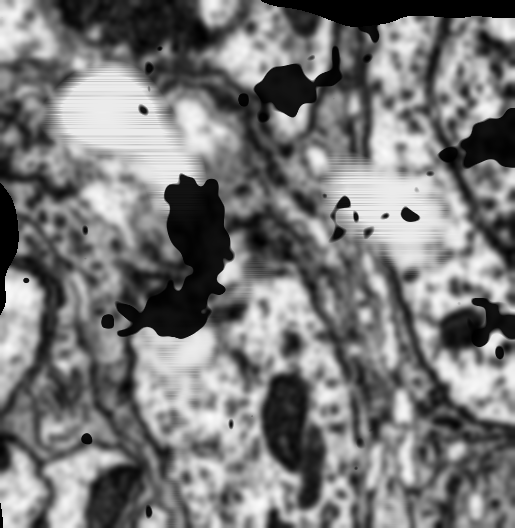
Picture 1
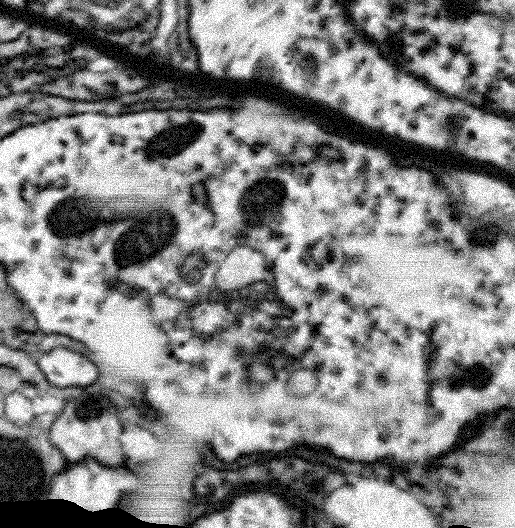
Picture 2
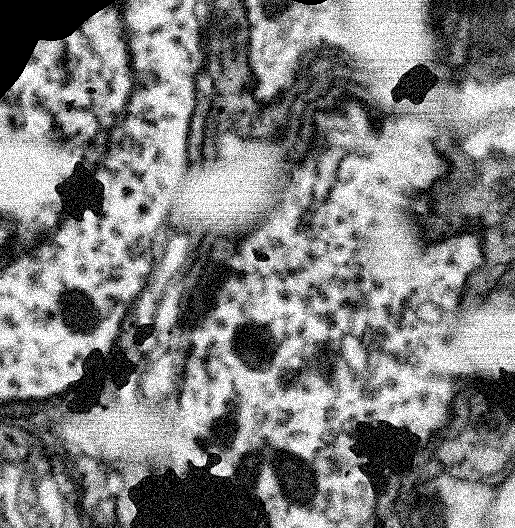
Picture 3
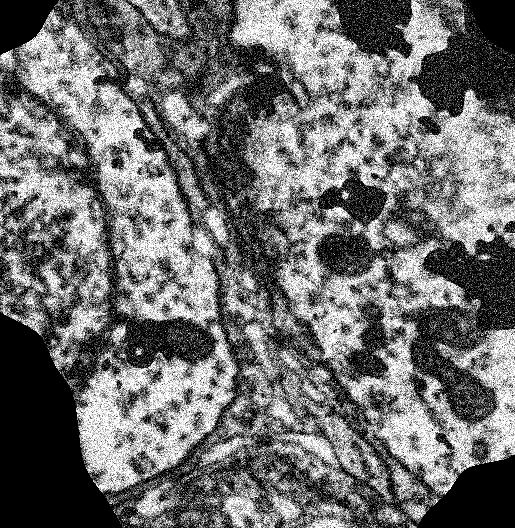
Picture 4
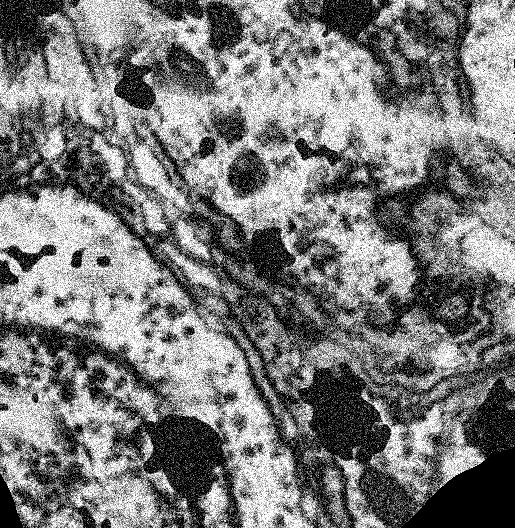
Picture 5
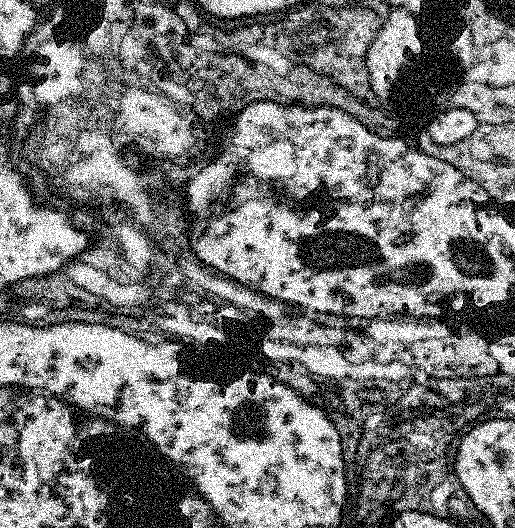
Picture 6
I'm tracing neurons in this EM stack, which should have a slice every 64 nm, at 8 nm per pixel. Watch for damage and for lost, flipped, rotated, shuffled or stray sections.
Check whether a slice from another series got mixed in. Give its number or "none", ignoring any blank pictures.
none

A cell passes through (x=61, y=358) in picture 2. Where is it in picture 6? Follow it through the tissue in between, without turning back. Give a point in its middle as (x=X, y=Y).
(x=452, y=125)

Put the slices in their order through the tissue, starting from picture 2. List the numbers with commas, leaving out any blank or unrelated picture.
2, 4, 3, 5, 1, 6

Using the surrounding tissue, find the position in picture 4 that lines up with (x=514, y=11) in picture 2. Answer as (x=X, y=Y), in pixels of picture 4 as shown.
(x=0, y=205)

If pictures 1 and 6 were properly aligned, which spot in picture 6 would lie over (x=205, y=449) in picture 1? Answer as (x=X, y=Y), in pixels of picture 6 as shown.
(x=375, y=171)

